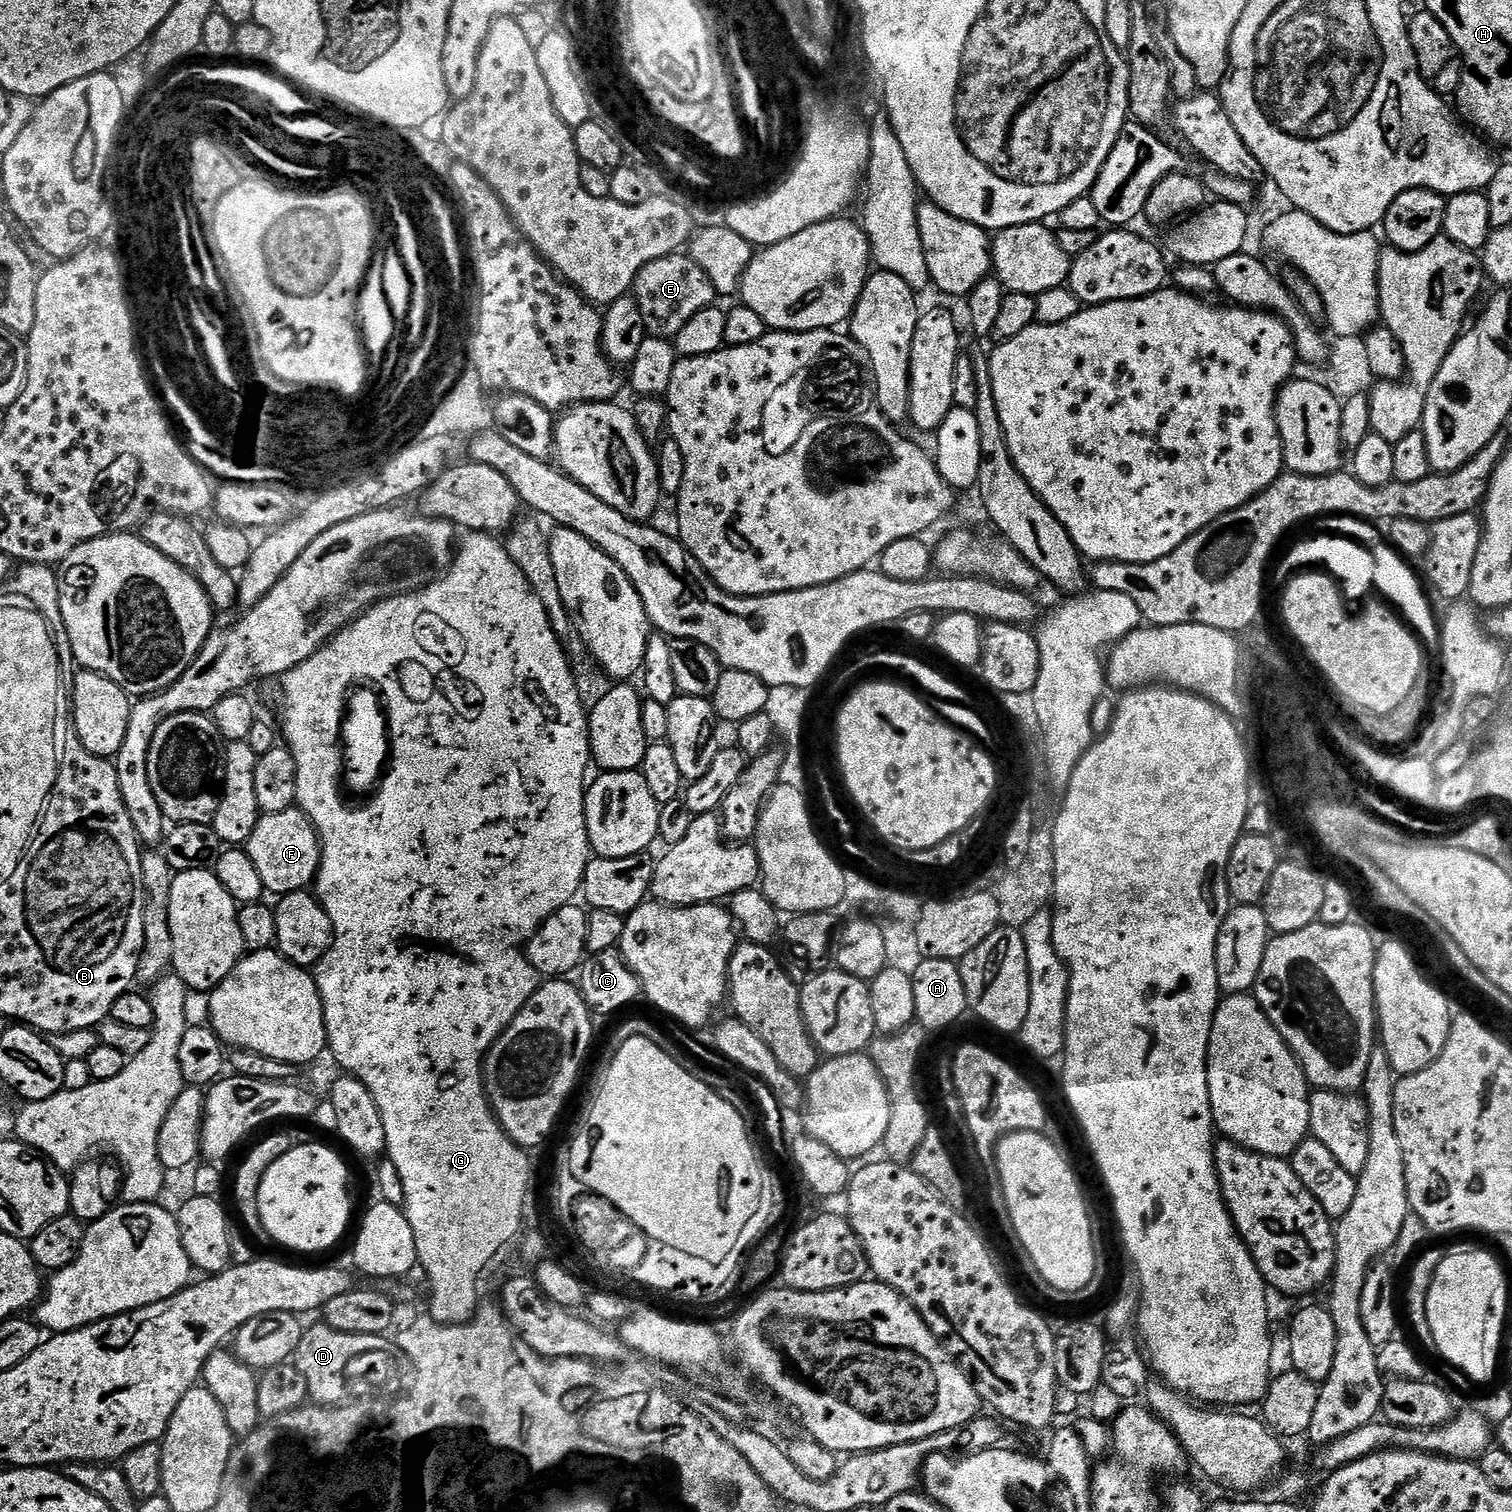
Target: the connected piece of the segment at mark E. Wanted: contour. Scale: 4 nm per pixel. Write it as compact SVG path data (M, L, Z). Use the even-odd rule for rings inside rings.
M677 254L650 262L638 274L634 285L638 310L642 314L645 333L649 337L675 338L678 330L698 314L698 310L713 307L717 299L710 278L692 261L691 255Z

